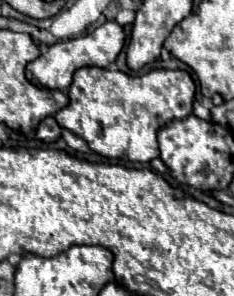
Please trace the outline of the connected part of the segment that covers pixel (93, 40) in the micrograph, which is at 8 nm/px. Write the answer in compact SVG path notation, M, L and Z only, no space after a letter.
M110 20L102 26L98 26L96 30L80 36L80 38L72 38L72 40L52 44L46 54L42 54L40 58L36 58L34 62L30 62L26 66L26 76L42 88L66 90L72 84L72 76L78 68L84 68L84 66L106 68L108 64L112 64L116 60L116 56L120 54L120 50L124 48L124 40L126 40L126 36L124 36L122 26L114 20Z

